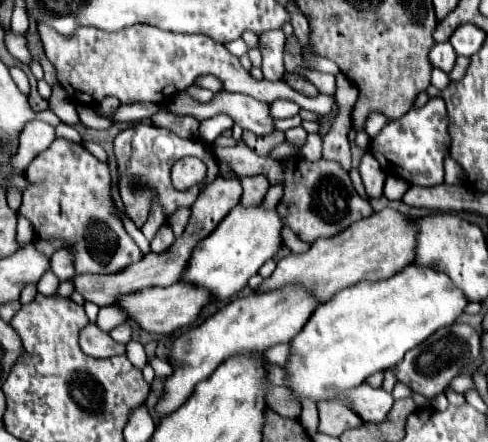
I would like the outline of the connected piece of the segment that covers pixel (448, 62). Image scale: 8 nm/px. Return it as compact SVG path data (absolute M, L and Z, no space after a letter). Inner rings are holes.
M437 43L429 51L431 65L437 67L437 69L441 69L441 71L445 71L445 73L451 73L453 71L455 59L457 59L457 53L455 53L455 49L449 43Z

